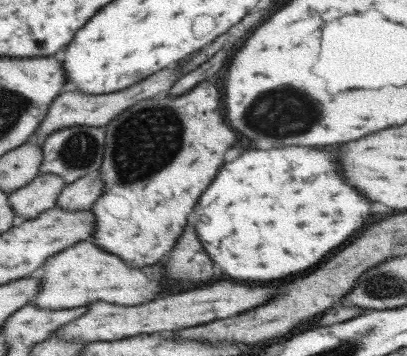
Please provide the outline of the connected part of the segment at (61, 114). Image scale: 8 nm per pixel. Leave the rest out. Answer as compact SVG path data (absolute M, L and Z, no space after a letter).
M163 69L147 79L143 79L141 83L129 87L129 89L124 91L119 91L113 94L105 95L87 95L85 93L77 93L77 91L71 91L63 93L63 95L58 95L49 106L45 118L39 122L37 126L37 143L39 146L43 143L45 136L59 131L59 129L65 129L65 127L73 127L77 125L89 125L89 127L104 127L112 119L115 119L120 113L123 113L126 109L129 109L132 105L139 103L147 99L147 97L153 97L161 91L169 91L169 87L175 83L177 79L177 69Z

